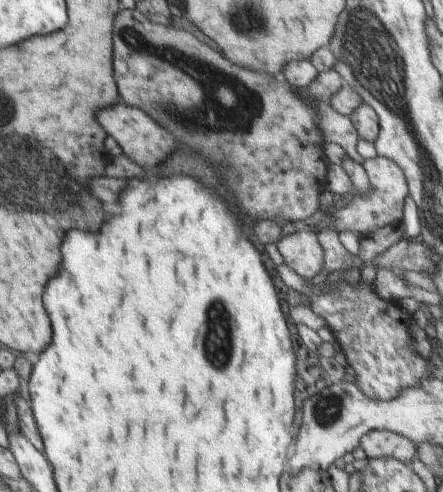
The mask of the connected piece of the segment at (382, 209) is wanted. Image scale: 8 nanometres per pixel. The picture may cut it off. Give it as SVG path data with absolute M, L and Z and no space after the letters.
M376 155L372 159L364 160L361 167L364 169L370 187L372 187L372 195L352 194L347 197L345 202L341 204L332 203L328 209L319 210L319 213L328 215L330 219L331 229L337 233L340 231L350 231L357 237L364 237L368 233L374 233L376 229L381 229L384 225L401 221L404 198L408 195L408 187L402 169L392 161Z

